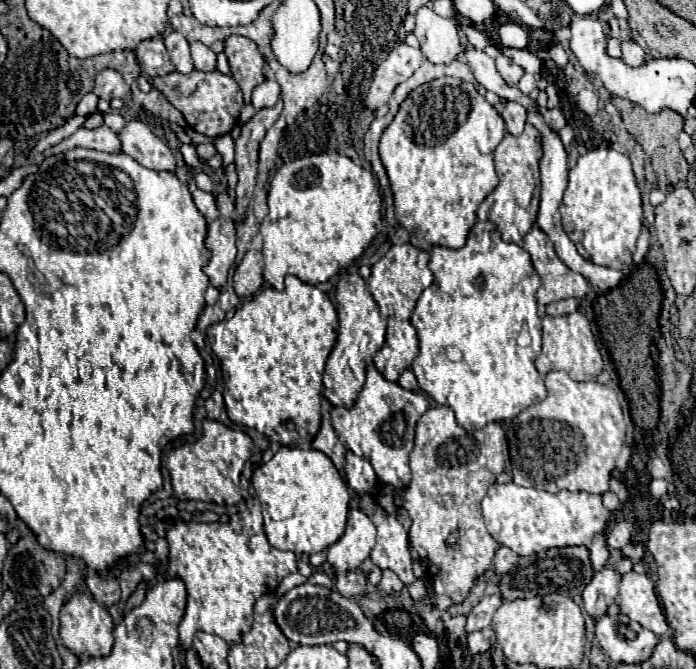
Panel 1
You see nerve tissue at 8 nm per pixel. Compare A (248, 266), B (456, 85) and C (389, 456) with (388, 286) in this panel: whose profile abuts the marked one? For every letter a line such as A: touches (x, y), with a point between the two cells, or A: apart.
A: apart
B: touches (417, 247)
C: touches (382, 374)

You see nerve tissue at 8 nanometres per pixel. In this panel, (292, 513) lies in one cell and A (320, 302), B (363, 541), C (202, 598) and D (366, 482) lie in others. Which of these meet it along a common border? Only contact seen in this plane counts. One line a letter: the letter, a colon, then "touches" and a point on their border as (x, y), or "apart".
A: touches (295, 446)
B: touches (342, 534)
C: touches (265, 531)
D: touches (347, 484)

